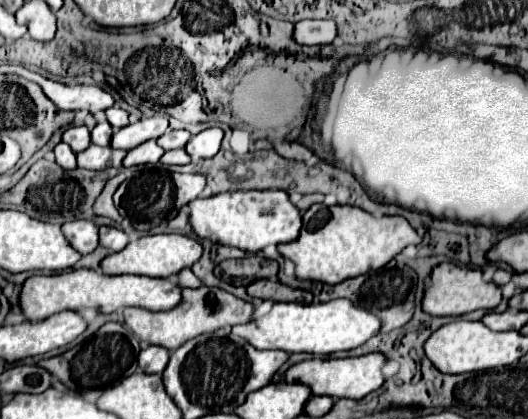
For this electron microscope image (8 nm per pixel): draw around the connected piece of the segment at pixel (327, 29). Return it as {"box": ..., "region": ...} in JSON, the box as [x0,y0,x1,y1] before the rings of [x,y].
{"box":[292,21,336,45],"region":[[[298,21],[292,37],[300,45],[326,45],[336,39],[336,25],[334,21]]]}

